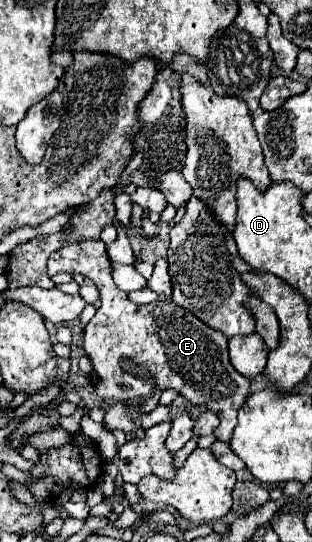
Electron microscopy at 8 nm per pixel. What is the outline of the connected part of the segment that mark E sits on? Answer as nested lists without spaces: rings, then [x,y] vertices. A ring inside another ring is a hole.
[[[85,240],[85,242],[69,244],[69,256],[63,256],[63,248],[53,252],[47,260],[47,272],[85,274],[95,282],[95,286],[101,292],[101,308],[87,322],[85,334],[83,334],[83,348],[91,358],[95,374],[103,378],[103,382],[99,382],[99,394],[97,394],[101,396],[101,400],[109,404],[115,404],[115,402],[137,404],[137,400],[141,400],[143,396],[153,394],[155,388],[175,388],[191,404],[205,404],[209,410],[217,412],[221,424],[215,428],[215,436],[221,442],[229,442],[231,430],[235,428],[235,422],[237,422],[237,410],[249,396],[249,380],[231,366],[229,348],[227,348],[229,338],[223,332],[213,330],[211,326],[205,326],[205,322],[201,322],[197,316],[183,310],[175,302],[169,302],[157,308],[157,316],[151,304],[145,304],[145,306],[133,304],[127,298],[127,294],[115,286],[111,278],[111,264],[107,258],[107,250],[101,240]]]

